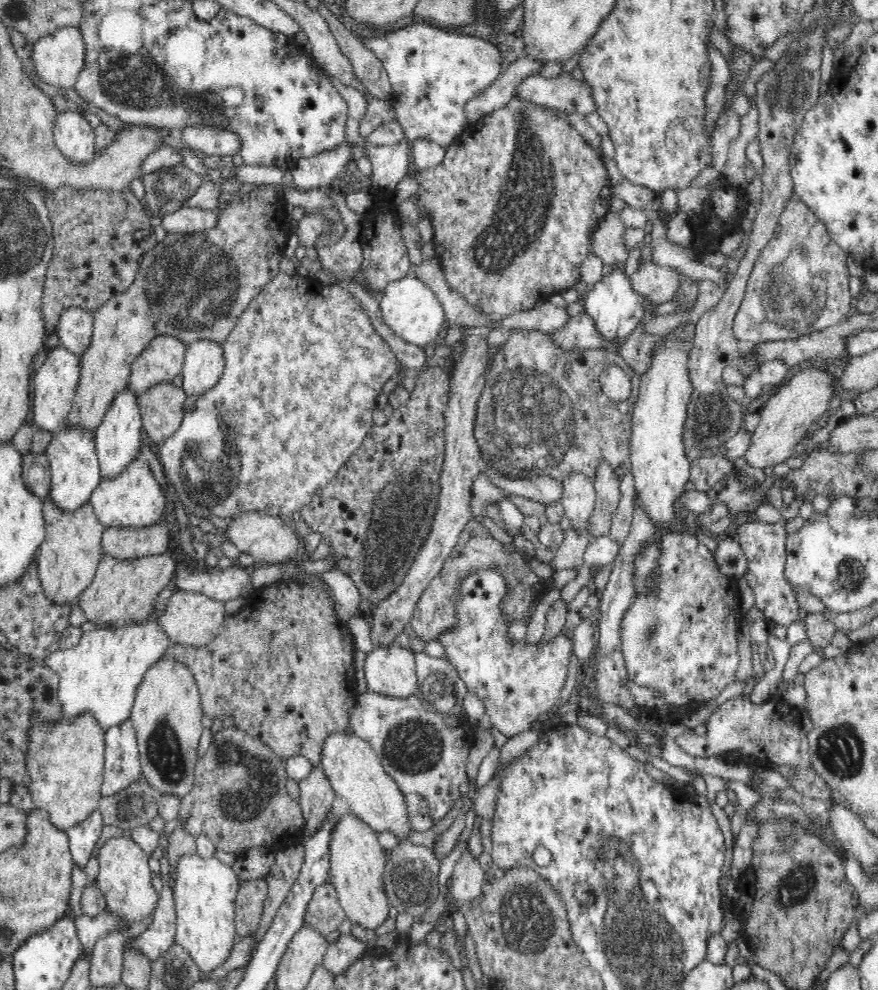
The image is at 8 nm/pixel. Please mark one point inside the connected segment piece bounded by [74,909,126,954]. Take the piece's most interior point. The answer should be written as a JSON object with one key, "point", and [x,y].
{"point":[90,930]}

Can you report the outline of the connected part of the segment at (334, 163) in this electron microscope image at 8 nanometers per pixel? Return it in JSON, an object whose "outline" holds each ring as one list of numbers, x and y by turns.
{"outline":[[344,143,310,158,300,158,296,168,291,171,296,188,308,191,332,187,345,172,351,160,351,149,349,144]]}

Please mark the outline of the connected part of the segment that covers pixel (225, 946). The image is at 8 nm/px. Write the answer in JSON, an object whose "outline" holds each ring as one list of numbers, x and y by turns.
{"outline":[[197,852,183,854,175,864,173,895,176,906,176,943,197,963,201,973,218,968,232,954,236,942,235,901,240,879,216,856,202,858]]}

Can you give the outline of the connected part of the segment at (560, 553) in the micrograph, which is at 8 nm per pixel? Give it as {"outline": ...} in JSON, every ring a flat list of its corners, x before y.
{"outline":[[568,528,564,541,560,545,550,564,554,570,576,569,578,572,583,564,583,556,590,540,589,536,579,534,579,530]]}

